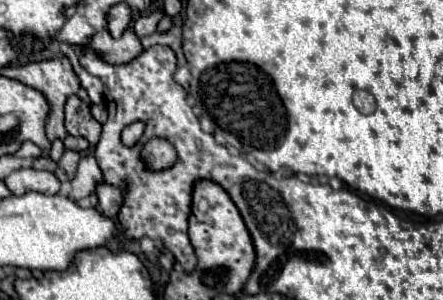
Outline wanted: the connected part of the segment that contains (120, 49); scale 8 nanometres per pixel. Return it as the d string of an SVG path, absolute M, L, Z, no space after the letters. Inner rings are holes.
M102 30L96 38L92 38L92 42L88 42L88 46L82 46L80 50L84 48L90 48L108 64L128 64L142 52L142 44L132 30L126 30L120 38L112 38L108 30Z

